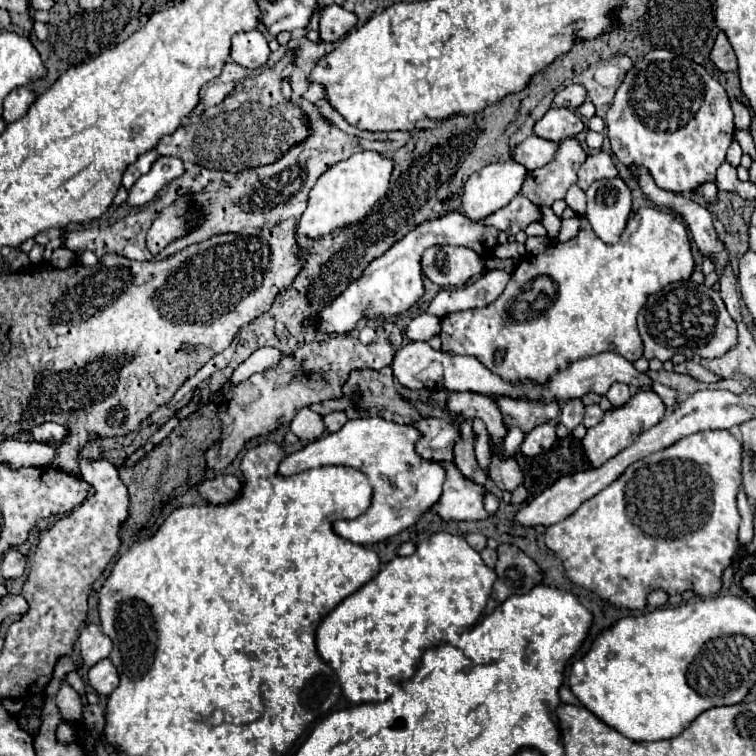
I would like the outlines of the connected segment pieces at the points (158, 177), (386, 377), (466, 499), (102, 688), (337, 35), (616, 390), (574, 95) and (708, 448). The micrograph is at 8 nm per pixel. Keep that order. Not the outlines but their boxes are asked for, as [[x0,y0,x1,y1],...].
[[128,156,184,206],[316,368,422,424],[432,462,488,520],[88,658,120,696],[320,6,356,42],[606,382,630,406],[554,84,586,108],[544,430,742,610]]

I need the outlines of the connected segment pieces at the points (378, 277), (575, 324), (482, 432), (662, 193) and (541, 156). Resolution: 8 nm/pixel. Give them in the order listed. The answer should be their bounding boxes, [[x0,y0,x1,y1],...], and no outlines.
[[312,212,498,334],[442,206,694,382],[472,418,490,470],[632,166,730,276],[512,134,558,170]]

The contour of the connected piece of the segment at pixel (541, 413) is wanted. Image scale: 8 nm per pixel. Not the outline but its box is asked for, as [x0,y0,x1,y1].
[496,398,558,432]

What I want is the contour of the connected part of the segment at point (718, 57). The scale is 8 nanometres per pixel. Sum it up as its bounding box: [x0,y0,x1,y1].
[710,32,738,72]

